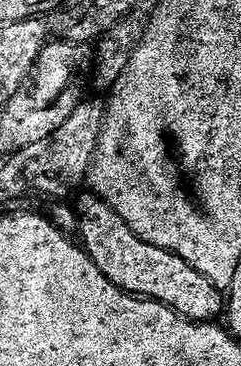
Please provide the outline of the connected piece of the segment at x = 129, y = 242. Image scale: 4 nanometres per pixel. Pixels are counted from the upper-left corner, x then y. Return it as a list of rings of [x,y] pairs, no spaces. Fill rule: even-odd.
[[[85,195],[76,203],[76,229],[82,233],[81,246],[119,289],[127,291],[129,295],[160,301],[186,319],[214,321],[223,314],[224,295],[213,279],[188,265],[188,261],[174,251],[141,239],[105,198],[102,200],[94,195]]]

